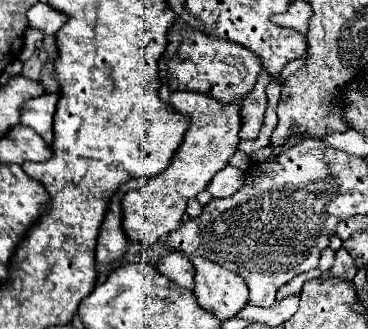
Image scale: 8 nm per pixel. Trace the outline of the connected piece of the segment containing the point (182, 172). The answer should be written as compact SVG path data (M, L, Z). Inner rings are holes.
M173 91L169 103L175 107L177 113L187 115L191 123L185 131L183 143L179 145L179 149L171 159L171 165L159 175L151 177L147 185L143 185L141 189L125 193L121 201L123 231L127 233L127 239L131 243L153 245L159 239L163 239L163 235L181 227L187 199L203 191L213 179L213 175L221 171L229 163L229 157L237 151L237 143L239 143L237 133L241 129L241 117L239 117L241 103L223 107L217 99L193 91Z

